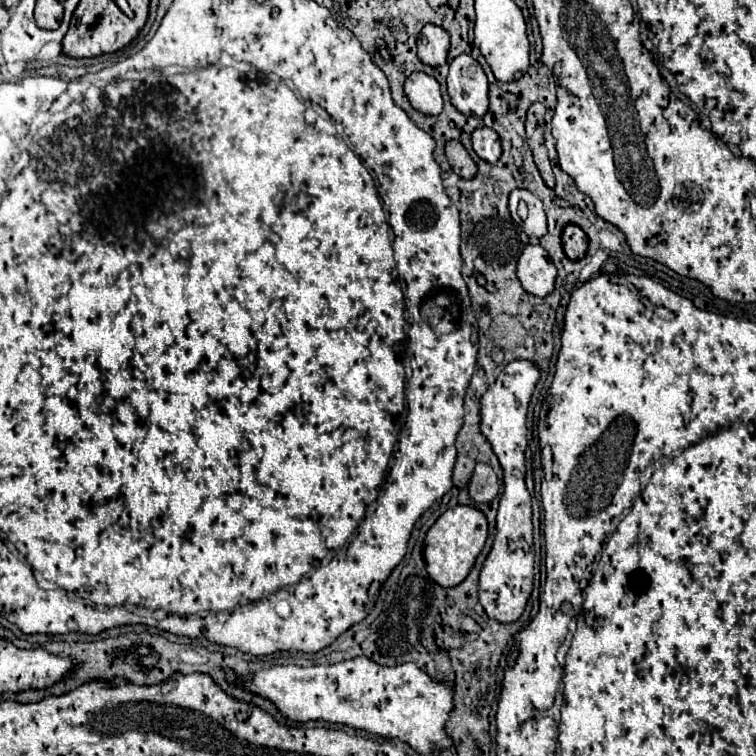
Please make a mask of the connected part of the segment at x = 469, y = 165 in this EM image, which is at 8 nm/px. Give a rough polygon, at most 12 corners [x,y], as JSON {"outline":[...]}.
{"outline":[[458,141],[446,143],[446,157],[456,175],[470,179],[476,163]]}

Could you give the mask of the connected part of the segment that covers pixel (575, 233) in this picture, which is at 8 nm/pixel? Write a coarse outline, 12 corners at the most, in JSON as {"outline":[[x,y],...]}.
{"outline":[[566,225],[562,247],[568,259],[582,259],[588,237],[578,225]]}

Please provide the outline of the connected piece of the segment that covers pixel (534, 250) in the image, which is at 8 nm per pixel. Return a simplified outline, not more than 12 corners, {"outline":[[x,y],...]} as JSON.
{"outline":[[526,245],[518,279],[536,297],[554,291],[556,267],[542,245]]}

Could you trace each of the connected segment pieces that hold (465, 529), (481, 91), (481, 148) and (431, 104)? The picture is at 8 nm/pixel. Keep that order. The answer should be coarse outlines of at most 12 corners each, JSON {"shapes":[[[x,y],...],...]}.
{"shapes":[[[444,511],[424,539],[428,575],[460,585],[488,537],[484,513]],[[470,55],[450,63],[448,95],[470,117],[488,111],[488,81]],[[478,127],[472,133],[472,149],[488,163],[502,155],[494,129]],[[426,73],[404,83],[410,105],[424,115],[442,111],[440,85]]]}

